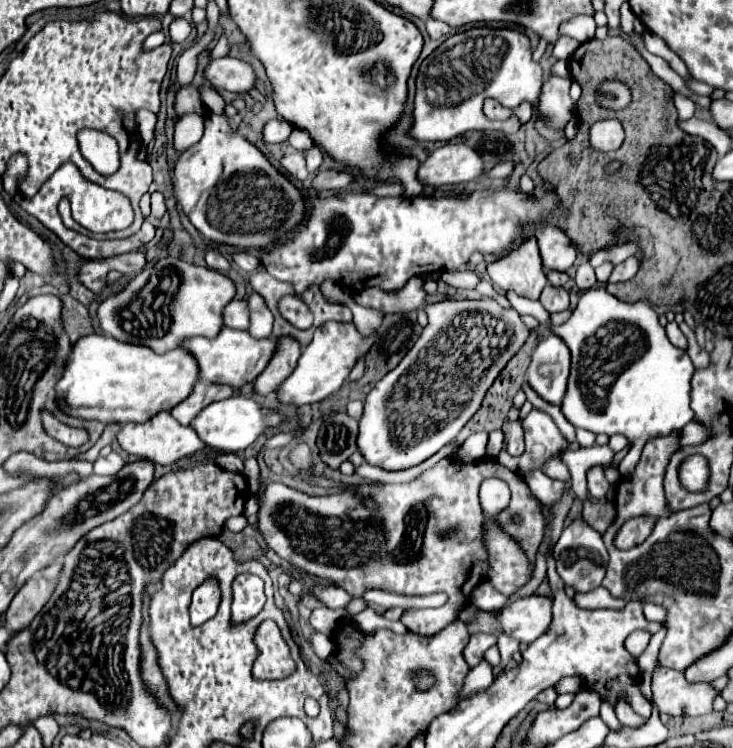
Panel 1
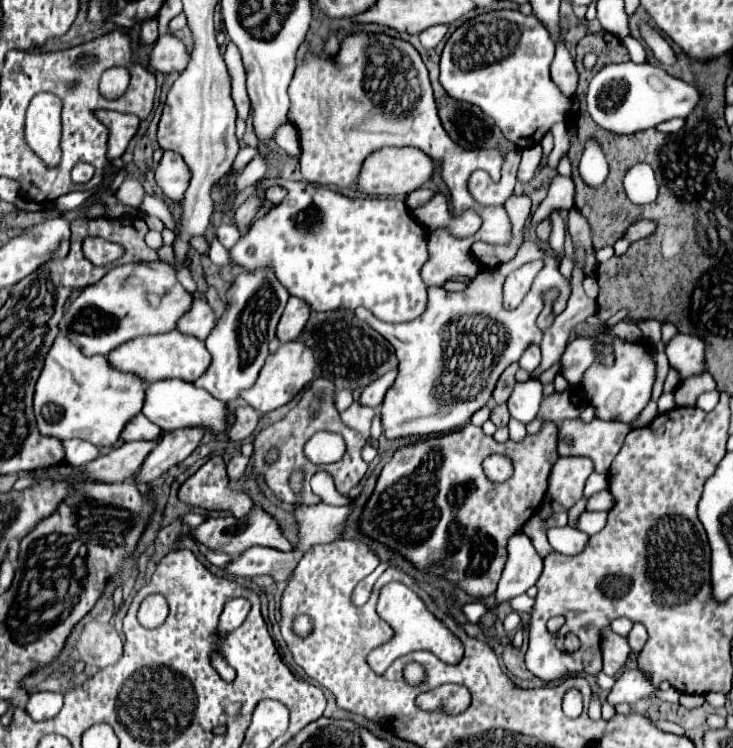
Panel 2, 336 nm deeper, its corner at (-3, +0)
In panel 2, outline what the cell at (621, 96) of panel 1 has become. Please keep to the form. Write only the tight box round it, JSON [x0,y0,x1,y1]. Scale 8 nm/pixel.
[586,61,700,135]

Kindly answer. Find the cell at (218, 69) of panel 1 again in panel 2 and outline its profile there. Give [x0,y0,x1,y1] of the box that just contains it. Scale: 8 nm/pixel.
[150,35,190,73]

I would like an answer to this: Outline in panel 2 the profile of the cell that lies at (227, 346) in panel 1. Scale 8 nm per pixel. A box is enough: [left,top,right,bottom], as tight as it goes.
[108,331,210,383]

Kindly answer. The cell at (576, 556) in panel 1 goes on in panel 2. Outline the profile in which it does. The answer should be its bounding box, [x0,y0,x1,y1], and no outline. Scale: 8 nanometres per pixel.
[586,491,614,511]

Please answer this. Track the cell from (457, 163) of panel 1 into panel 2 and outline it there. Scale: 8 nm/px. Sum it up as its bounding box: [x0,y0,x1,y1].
[358,147,436,197]

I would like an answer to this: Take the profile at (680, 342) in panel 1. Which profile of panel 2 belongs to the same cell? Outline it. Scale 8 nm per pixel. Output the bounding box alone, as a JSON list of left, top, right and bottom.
[666,333,706,379]

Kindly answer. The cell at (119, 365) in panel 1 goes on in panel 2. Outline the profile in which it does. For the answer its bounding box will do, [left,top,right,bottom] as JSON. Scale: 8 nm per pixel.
[34,337,146,447]

